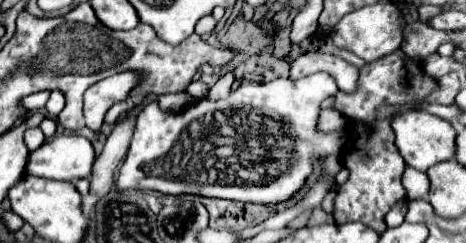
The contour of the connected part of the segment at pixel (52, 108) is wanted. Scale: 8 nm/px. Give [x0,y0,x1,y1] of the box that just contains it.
[46,91,65,117]

